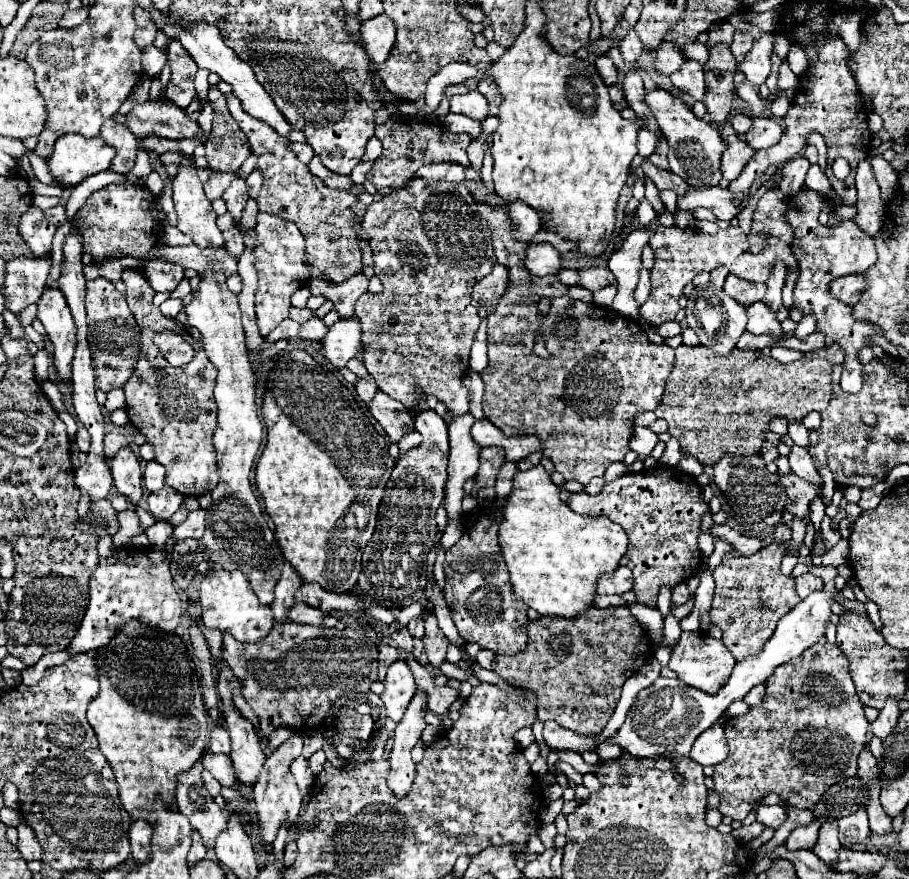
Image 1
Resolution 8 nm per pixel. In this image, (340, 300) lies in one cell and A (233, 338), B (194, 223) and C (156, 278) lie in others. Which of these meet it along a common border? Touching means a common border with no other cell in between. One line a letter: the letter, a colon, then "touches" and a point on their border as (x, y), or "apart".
A: apart
B: apart
C: apart

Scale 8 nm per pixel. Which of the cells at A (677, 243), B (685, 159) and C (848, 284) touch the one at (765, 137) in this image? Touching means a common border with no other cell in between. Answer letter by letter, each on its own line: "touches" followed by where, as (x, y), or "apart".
A: apart
B: apart
C: apart

